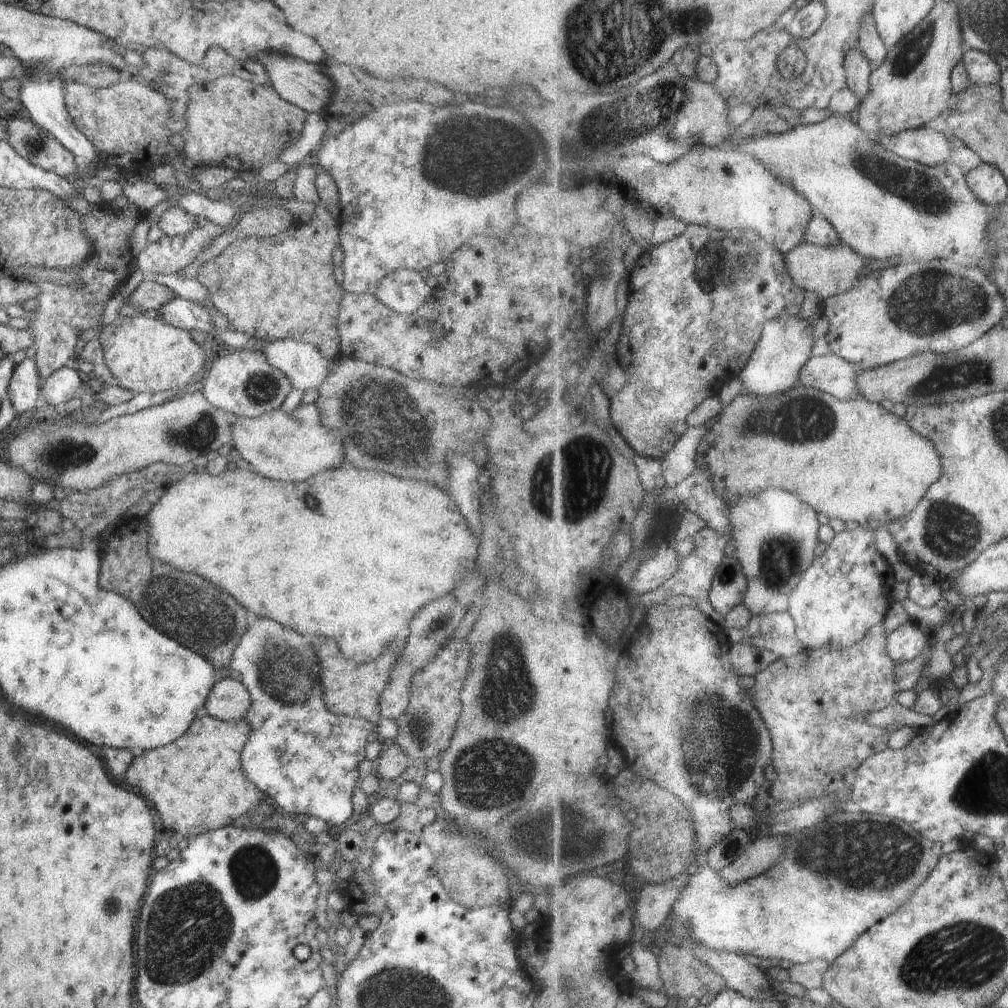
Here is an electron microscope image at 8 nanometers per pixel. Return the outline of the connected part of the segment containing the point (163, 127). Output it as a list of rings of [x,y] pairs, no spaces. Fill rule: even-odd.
[[[134,77],[128,82],[114,83],[103,89],[95,89],[74,81],[66,82],[63,97],[71,120],[94,145],[103,166],[116,166],[116,168],[120,168],[123,175],[146,175],[151,173],[156,164],[161,163],[157,150],[168,145],[168,138],[174,133],[167,127],[167,121],[171,115],[171,104],[160,91],[138,77]]]

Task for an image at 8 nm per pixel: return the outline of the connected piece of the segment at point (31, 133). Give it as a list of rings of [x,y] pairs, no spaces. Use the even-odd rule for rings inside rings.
[[[18,116],[5,118],[3,125],[8,135],[7,143],[34,166],[46,172],[57,174],[59,177],[72,176],[77,173],[74,155],[40,125],[30,119]]]

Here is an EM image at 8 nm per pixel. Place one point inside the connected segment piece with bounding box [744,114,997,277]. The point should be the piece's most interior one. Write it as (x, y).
(884, 206)

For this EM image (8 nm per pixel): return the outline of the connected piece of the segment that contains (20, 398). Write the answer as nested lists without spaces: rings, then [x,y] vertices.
[[[31,354],[15,365],[8,392],[12,406],[19,414],[39,406],[41,381],[42,378]]]

